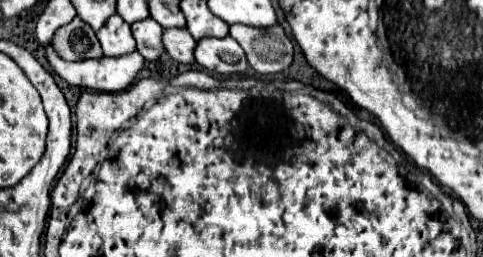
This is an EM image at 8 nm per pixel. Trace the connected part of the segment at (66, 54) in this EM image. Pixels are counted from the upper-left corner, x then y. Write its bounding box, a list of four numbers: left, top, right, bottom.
[50,17,102,61]

